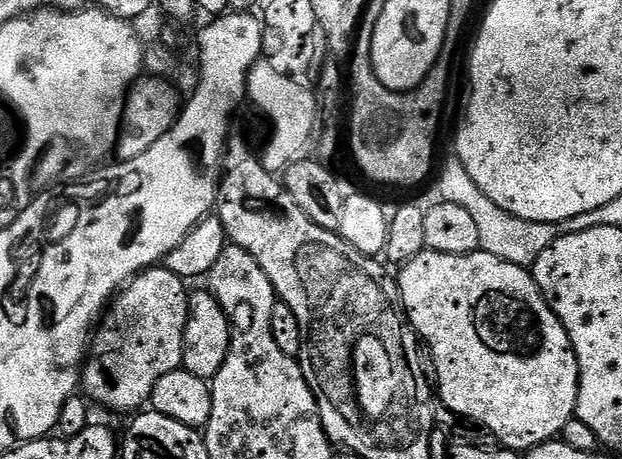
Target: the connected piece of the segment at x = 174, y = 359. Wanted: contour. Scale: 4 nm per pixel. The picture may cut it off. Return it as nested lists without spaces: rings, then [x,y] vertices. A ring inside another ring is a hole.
[[[154,266],[134,276],[113,297],[92,333],[91,343],[81,368],[80,387],[93,404],[102,404],[113,412],[136,413],[152,401],[155,382],[159,382],[163,374],[171,374],[182,367],[190,297],[185,288],[186,281],[172,272],[168,266]]]

